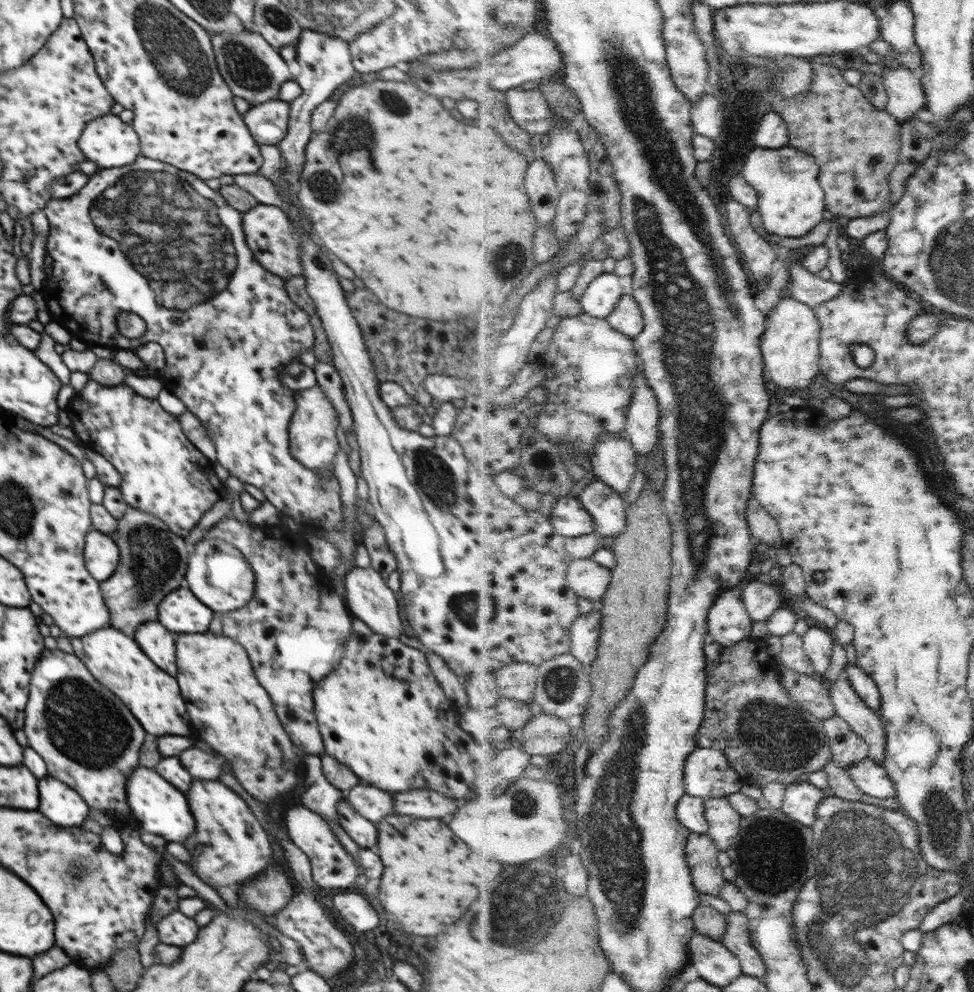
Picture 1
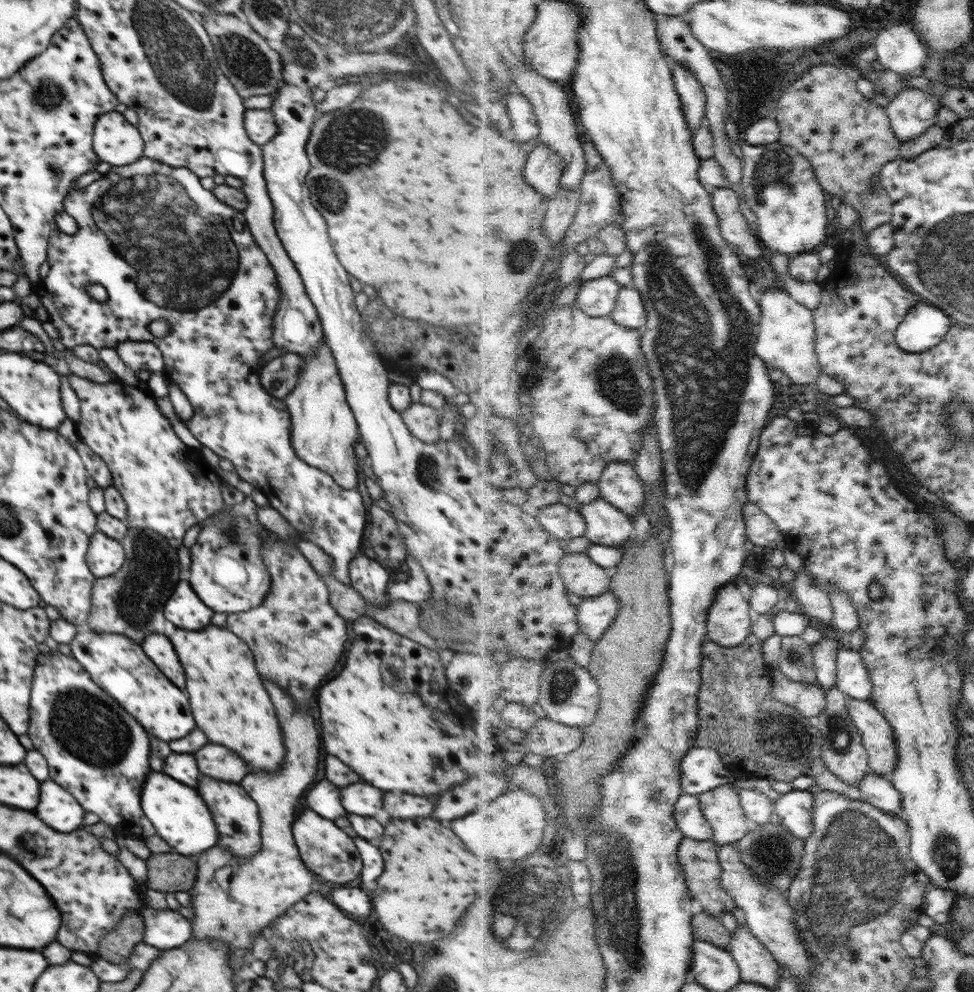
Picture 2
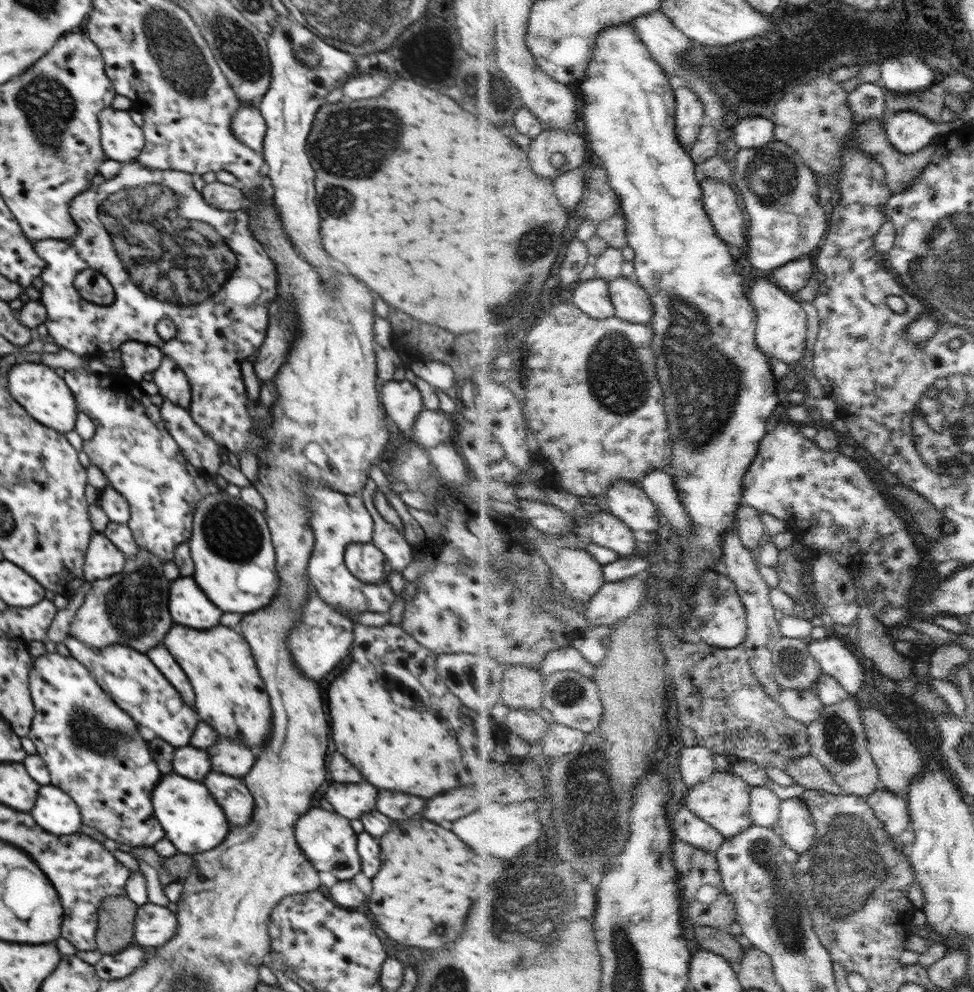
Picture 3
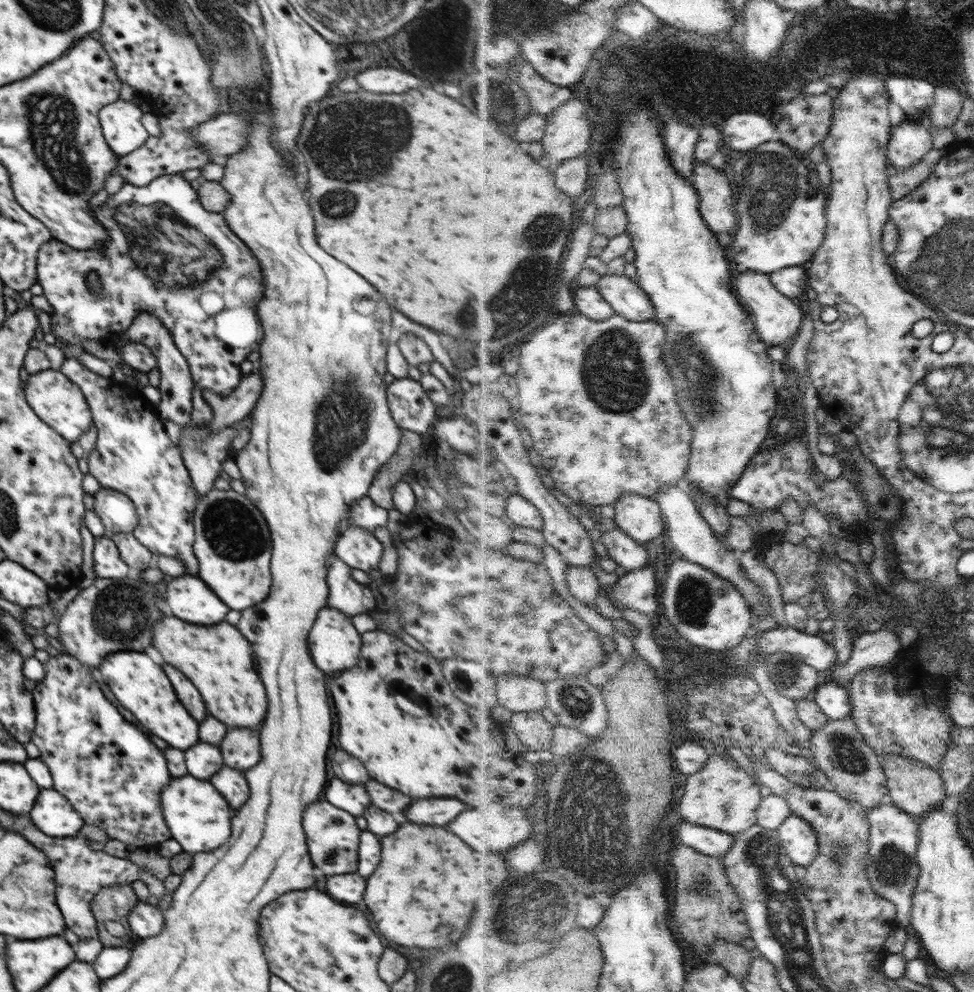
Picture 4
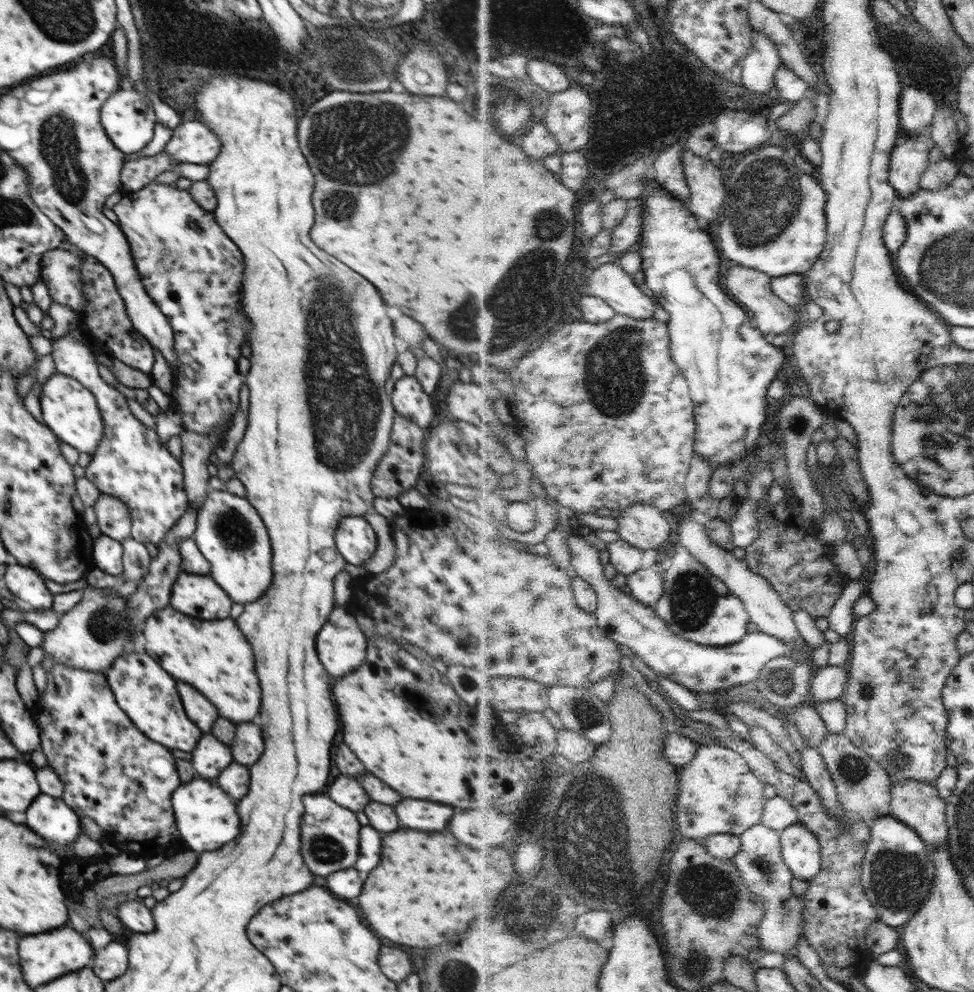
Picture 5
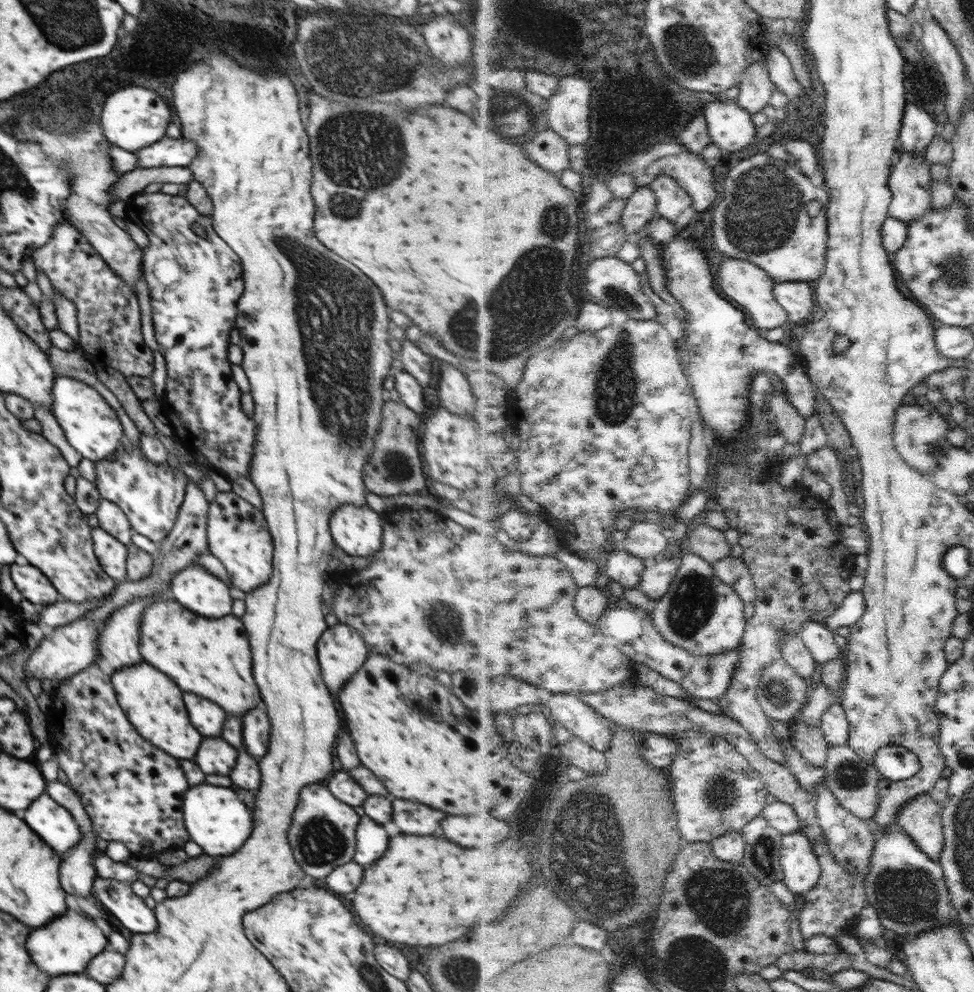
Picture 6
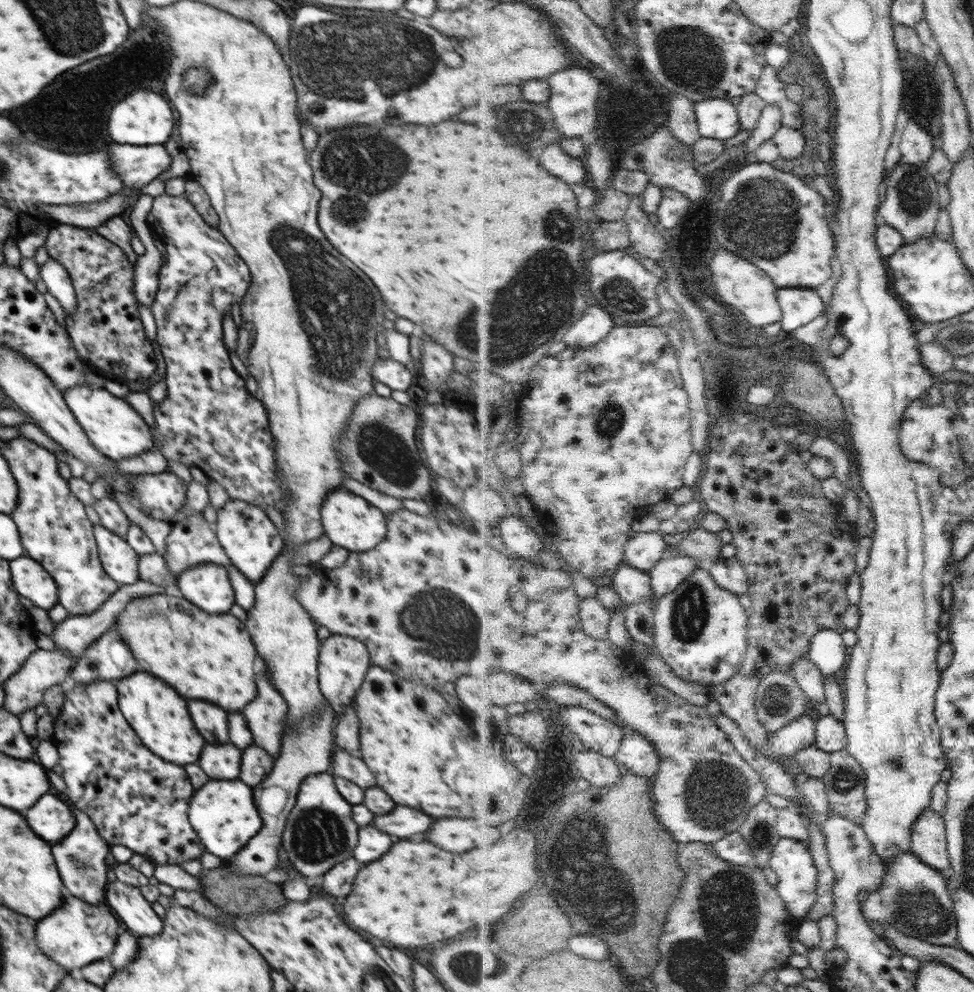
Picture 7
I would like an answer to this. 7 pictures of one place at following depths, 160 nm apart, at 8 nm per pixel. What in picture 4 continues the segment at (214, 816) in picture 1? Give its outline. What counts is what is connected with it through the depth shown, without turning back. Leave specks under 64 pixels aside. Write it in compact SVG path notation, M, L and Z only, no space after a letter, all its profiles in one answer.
M222 768L218 774L212 776L210 782L228 800L228 804L232 808L240 808L248 800L248 796L250 796L250 789L248 784L246 784L246 778L238 770Z

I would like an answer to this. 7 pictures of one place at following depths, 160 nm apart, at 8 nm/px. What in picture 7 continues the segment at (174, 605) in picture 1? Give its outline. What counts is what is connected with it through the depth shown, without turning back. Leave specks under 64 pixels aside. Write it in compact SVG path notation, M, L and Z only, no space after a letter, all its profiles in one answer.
M202 563L177 576L177 593L210 614L228 613L235 592L222 565Z

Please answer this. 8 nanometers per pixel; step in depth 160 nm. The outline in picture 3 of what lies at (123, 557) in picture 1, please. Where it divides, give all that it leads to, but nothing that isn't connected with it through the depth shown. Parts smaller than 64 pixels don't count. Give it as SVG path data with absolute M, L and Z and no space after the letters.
M139 546L137 556L126 558L122 572L91 583L70 623L71 636L96 648L121 644L146 653L150 648L158 646L172 626L168 612L168 584L171 580L163 573L166 563Z

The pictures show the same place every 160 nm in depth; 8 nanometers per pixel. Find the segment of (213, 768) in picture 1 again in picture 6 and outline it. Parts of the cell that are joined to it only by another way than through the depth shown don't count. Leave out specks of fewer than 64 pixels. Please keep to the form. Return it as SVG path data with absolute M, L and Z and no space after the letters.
M258 706L244 716L244 750L255 759L261 759L268 750L270 725L264 706Z

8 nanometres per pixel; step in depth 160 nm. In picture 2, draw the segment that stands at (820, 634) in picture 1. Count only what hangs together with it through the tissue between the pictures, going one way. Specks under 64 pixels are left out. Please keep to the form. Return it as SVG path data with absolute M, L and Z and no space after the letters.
M827 635L813 645L818 683L827 691L839 683L838 653L842 645L844 644L838 643L838 640L834 640L834 637L828 638Z

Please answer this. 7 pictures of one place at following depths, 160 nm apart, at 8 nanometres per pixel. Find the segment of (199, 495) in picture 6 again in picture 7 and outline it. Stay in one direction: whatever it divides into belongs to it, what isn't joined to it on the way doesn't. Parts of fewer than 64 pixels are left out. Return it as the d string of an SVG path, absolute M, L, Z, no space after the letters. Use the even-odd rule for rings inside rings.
M191 514L174 521L174 527L166 537L166 553L162 553L162 556L168 570L176 576L202 563L232 566L214 528L202 514ZM137 580L134 584L120 585L119 589L96 612L80 616L69 616L65 621L56 624L55 631L53 632L55 646L63 650L63 652L67 652L69 656L74 656L76 660L79 659L95 640L98 640L106 631L112 628L115 616L118 616L118 613L129 600L158 593L172 593L172 588L158 586L153 582L142 580Z

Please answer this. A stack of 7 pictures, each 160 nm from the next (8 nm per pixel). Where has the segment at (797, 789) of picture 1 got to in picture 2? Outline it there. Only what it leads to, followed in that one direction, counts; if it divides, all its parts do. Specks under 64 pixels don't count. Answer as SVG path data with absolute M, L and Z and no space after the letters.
M797 790L783 794L776 803L776 812L794 834L807 841L816 830L816 794L808 790Z

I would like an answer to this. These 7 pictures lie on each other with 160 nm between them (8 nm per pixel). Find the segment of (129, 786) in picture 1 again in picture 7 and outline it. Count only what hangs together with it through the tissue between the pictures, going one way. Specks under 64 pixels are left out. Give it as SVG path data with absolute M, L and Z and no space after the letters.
M240 780L226 782L208 782L192 796L188 807L189 821L198 833L202 844L208 852L225 861L235 854L262 828L262 820L252 800L252 788Z

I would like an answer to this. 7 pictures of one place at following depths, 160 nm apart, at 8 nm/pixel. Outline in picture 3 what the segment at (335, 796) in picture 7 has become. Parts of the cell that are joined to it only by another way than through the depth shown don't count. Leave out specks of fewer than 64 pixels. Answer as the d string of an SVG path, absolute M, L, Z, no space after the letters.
M311 807L295 824L296 842L307 856L308 860L320 872L330 872L338 880L352 879L361 872L359 852L357 851L357 834L350 825L350 819L343 817L335 811L322 807Z

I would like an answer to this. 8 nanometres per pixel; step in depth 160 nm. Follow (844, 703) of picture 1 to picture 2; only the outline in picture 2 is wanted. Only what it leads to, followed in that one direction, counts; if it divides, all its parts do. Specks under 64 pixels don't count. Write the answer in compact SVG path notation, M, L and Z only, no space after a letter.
M848 697L850 714L861 730L873 771L892 777L900 761L900 744L894 726L882 714L874 700Z

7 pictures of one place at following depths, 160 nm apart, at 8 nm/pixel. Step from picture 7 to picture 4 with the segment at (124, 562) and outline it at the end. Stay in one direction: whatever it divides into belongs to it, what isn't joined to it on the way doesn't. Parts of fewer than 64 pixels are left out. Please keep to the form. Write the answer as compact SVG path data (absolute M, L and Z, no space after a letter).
M95 537L93 571L97 578L126 578L129 567L122 561L116 543L109 537Z

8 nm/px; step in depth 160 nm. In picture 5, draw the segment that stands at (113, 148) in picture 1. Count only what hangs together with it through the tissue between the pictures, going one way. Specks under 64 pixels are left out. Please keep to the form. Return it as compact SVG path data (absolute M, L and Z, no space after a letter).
M119 90L107 98L101 108L100 120L108 138L126 155L144 149L153 139L155 126L158 123L152 100L146 94L132 90Z

